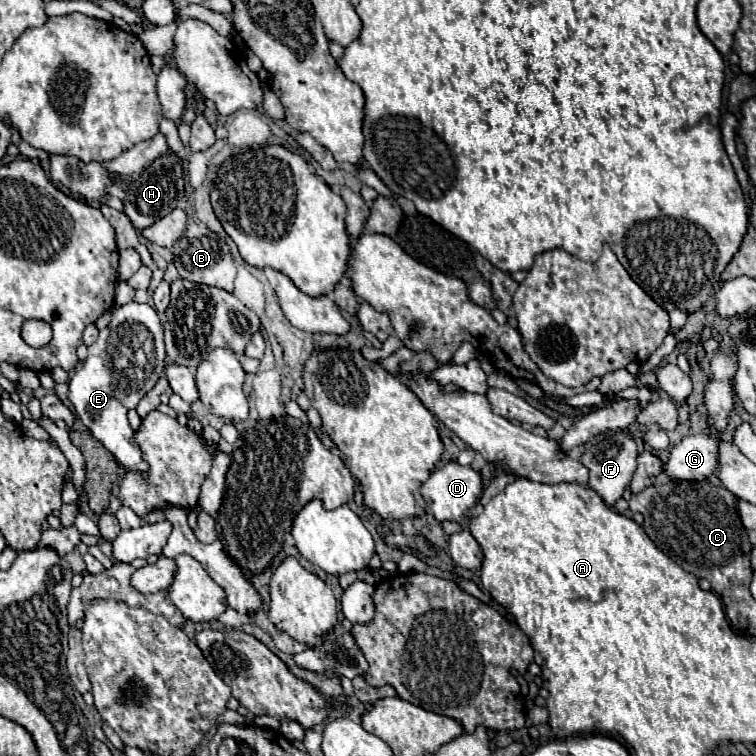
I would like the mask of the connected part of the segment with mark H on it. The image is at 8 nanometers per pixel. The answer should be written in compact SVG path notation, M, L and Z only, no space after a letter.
M170 150L168 154L156 158L148 168L144 168L144 172L128 180L124 196L124 214L130 218L134 228L138 230L148 228L162 216L170 214L174 208L178 208L180 200L184 198L184 184L186 184L186 174L182 168L182 160Z

